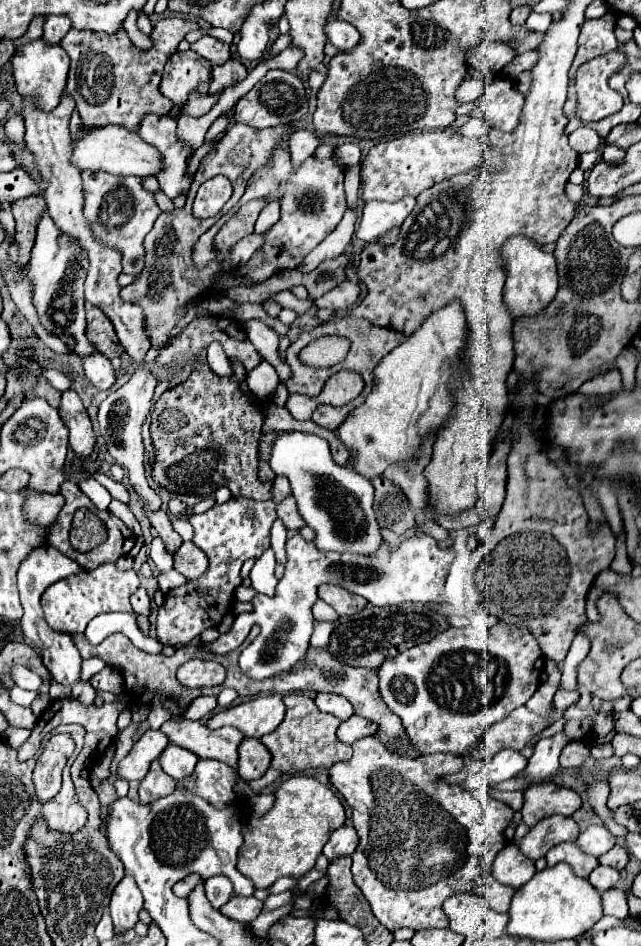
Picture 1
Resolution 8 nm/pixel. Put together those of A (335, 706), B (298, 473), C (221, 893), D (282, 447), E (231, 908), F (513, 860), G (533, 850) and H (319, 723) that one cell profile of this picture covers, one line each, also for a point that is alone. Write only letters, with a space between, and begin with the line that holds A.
A
B D
C
E
F
G
H

